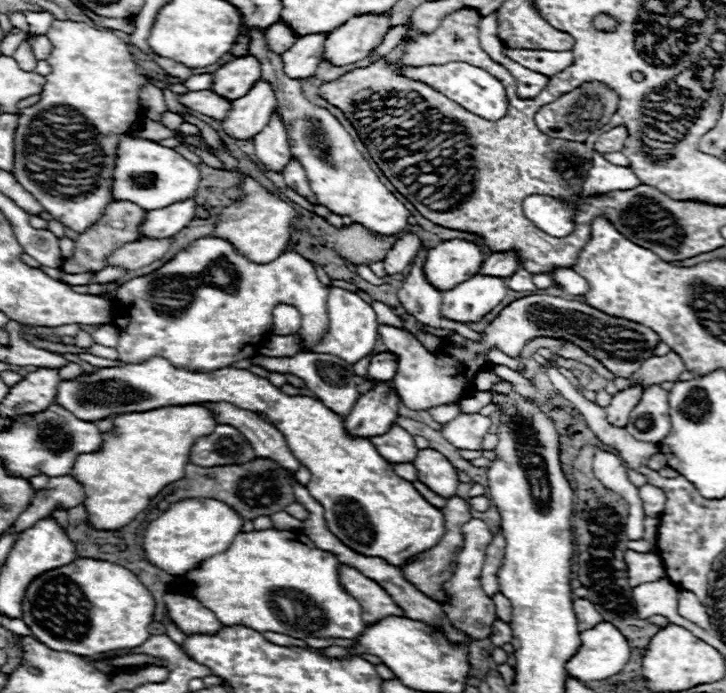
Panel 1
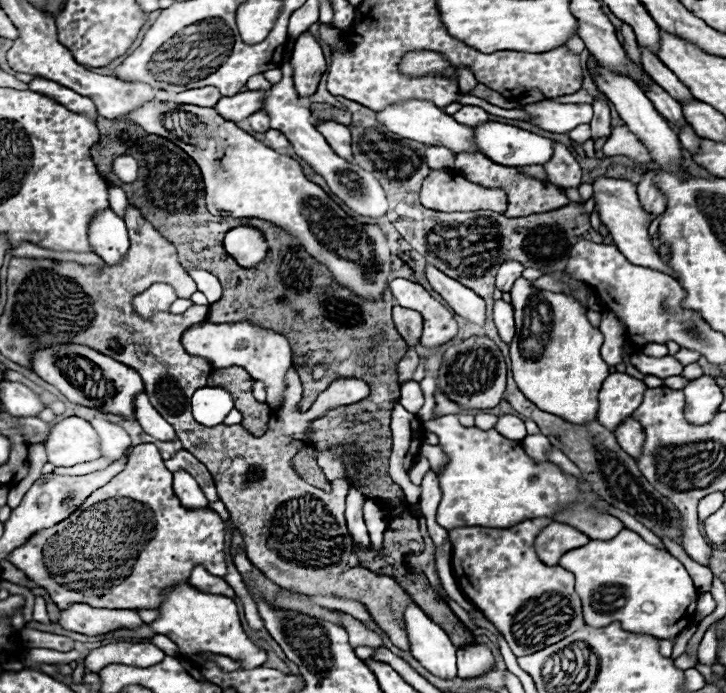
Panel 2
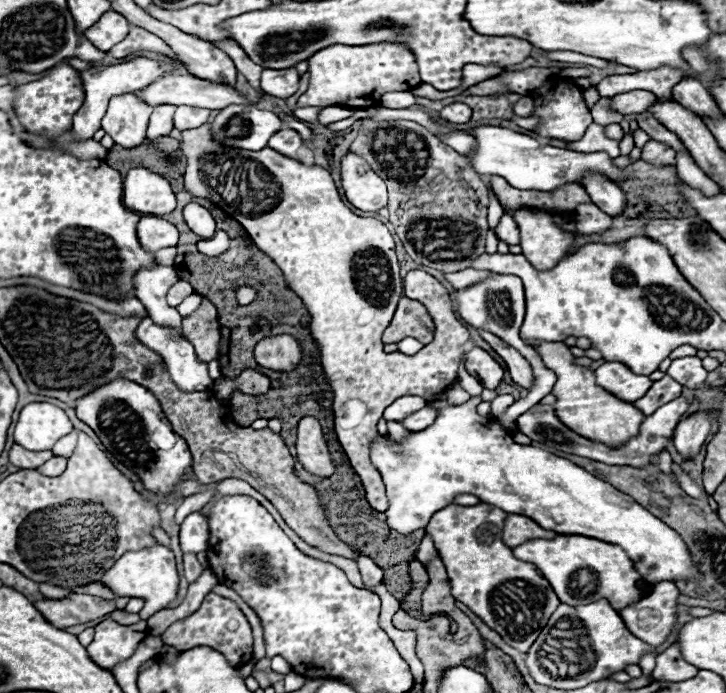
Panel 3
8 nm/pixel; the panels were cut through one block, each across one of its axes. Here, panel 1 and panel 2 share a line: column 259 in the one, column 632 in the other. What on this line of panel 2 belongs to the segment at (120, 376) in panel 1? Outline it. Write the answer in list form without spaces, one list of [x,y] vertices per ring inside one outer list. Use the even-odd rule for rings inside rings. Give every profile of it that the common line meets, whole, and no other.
[[[614,372],[610,374],[600,390],[600,410],[598,422],[608,430],[616,430],[642,402],[646,384],[634,376]]]

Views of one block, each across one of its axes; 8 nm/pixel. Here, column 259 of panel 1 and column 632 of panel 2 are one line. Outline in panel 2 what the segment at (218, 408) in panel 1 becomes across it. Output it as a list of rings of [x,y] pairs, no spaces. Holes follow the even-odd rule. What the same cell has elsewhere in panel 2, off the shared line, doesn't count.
[[[632,416],[626,418],[616,430],[614,430],[614,436],[616,436],[616,442],[632,456],[640,456],[640,448],[644,444],[644,430],[642,430],[642,424],[638,420],[634,420]]]

